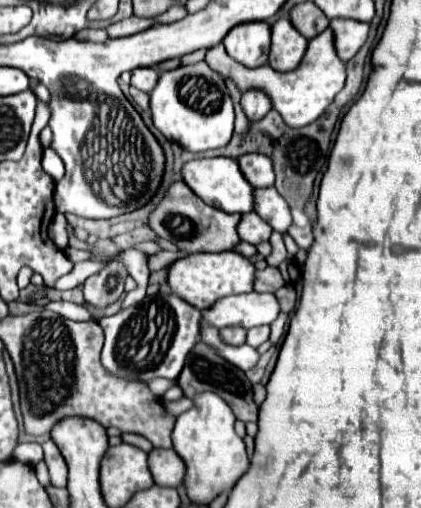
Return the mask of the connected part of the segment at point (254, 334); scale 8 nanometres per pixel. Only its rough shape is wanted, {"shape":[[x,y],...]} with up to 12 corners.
{"shape":[[270,327],[248,329],[246,343],[258,347],[268,341]]}

